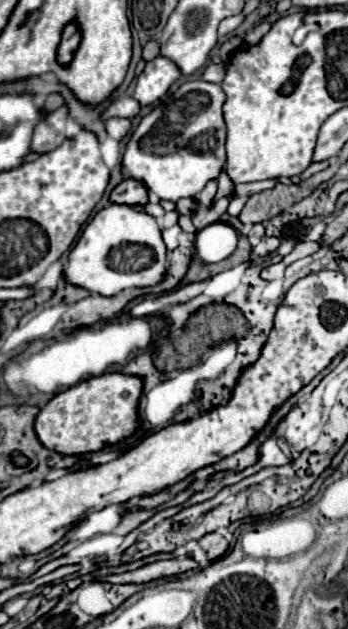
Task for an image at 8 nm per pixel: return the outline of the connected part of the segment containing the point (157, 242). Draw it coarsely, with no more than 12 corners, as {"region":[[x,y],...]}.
{"region":[[108,204],[62,276],[100,296],[154,286],[166,246],[156,220]]}

